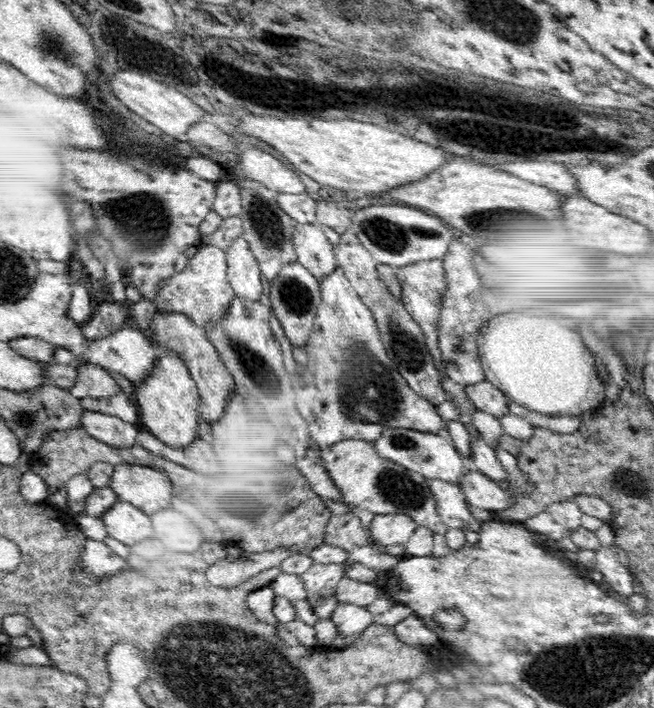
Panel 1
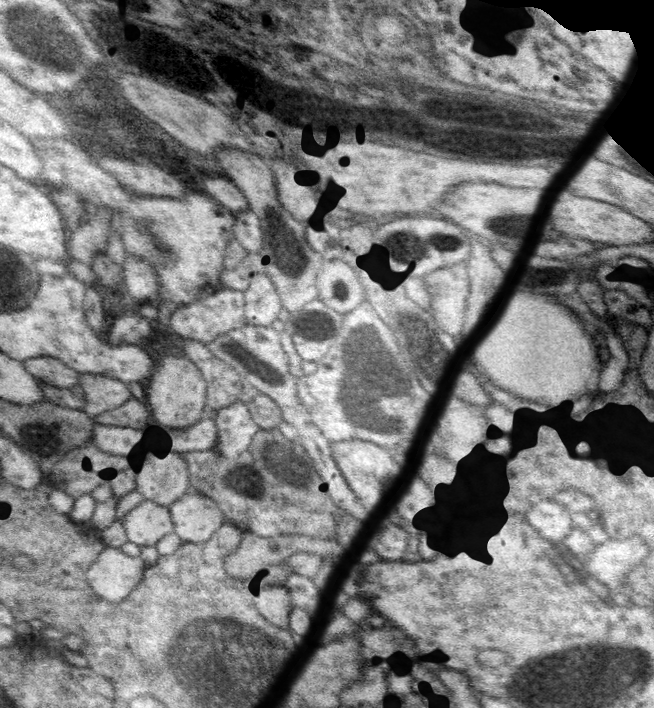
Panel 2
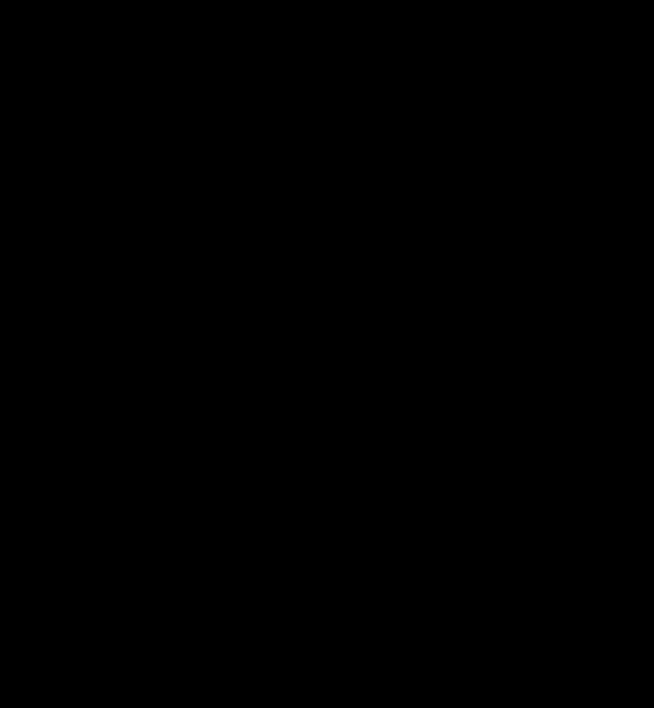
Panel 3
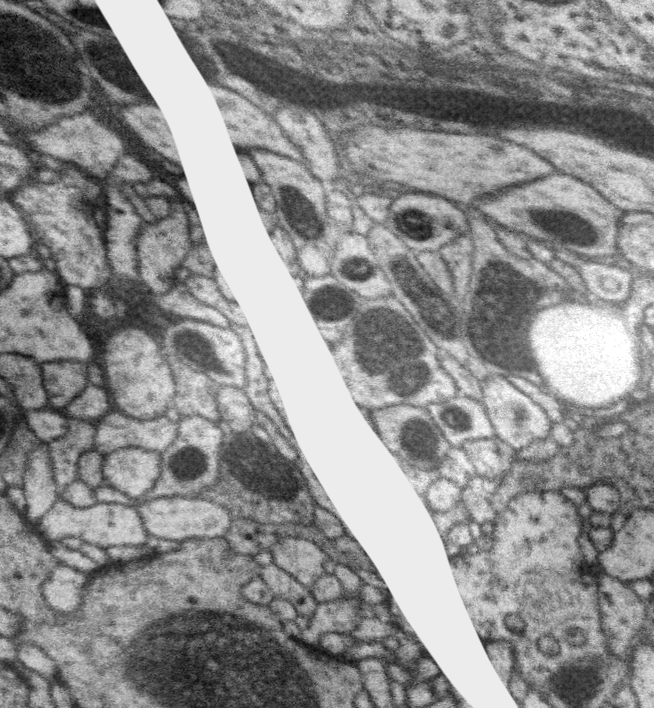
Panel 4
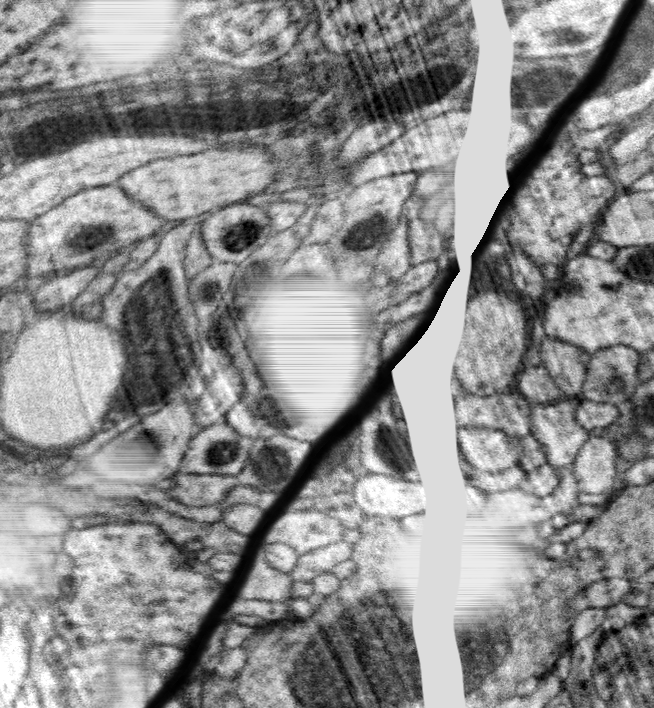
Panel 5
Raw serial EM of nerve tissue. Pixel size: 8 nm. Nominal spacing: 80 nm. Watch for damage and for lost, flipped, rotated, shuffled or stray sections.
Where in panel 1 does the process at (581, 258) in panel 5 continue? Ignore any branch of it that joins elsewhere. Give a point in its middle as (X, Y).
(44, 315)

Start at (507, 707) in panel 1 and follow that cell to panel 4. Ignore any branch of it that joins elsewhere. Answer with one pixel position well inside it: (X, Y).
(500, 657)

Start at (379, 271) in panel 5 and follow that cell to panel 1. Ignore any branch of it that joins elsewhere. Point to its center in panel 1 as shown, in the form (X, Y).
(243, 271)

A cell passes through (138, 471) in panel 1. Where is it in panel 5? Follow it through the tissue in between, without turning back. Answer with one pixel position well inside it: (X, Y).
(488, 449)

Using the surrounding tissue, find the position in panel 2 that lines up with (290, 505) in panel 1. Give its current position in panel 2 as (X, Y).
(294, 489)

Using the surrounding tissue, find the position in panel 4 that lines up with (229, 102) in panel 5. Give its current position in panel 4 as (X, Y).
(450, 87)

